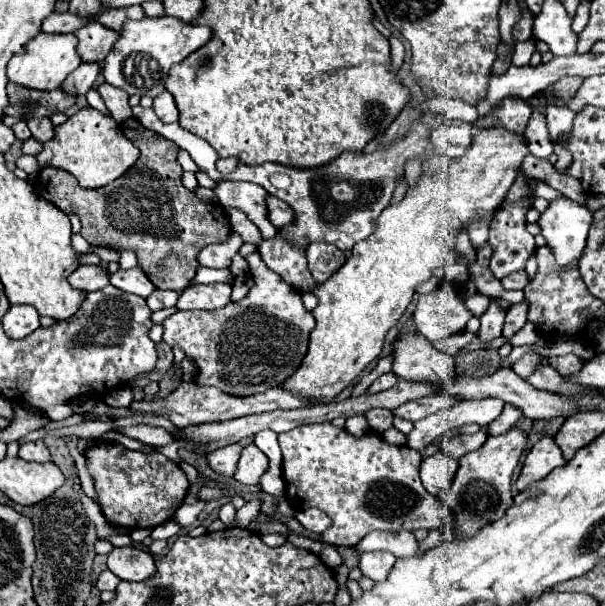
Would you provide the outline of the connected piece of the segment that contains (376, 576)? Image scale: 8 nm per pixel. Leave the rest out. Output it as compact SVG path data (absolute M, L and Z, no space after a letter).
M369 551L359 557L359 569L363 571L365 577L371 581L385 581L389 571L393 569L397 557L389 555L387 551Z

